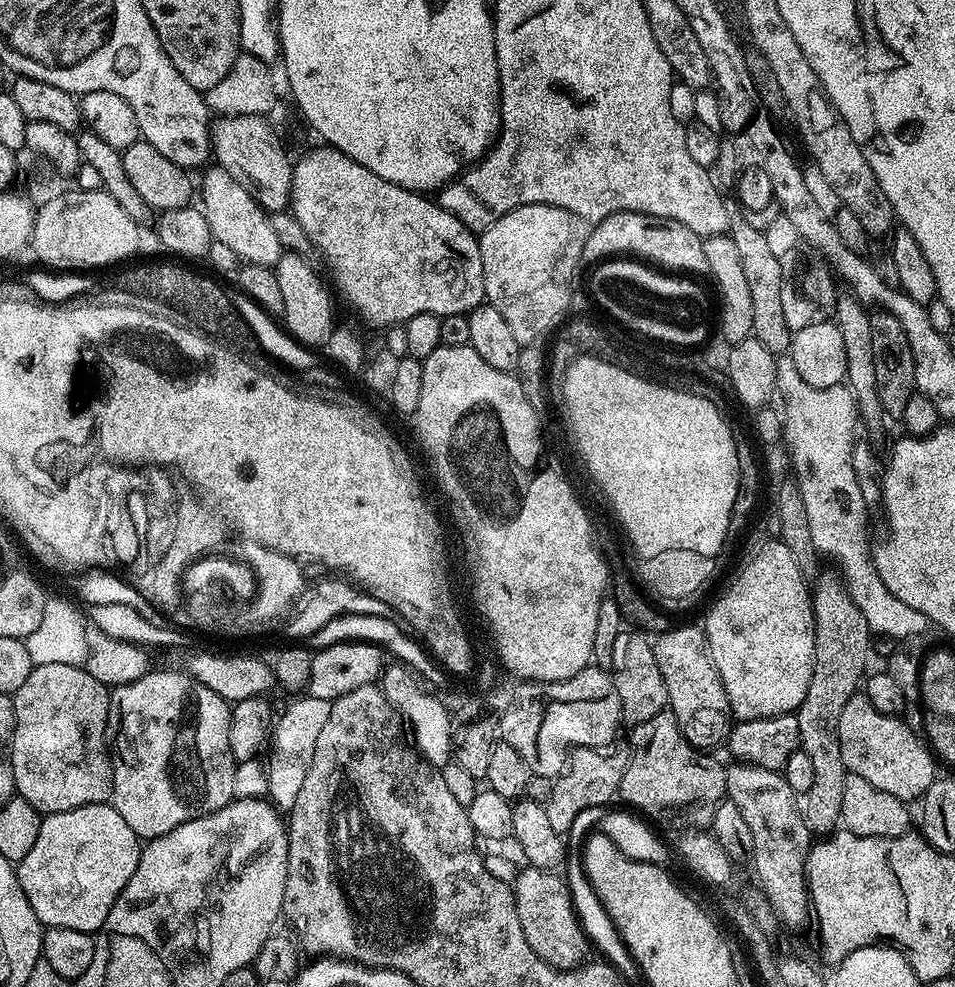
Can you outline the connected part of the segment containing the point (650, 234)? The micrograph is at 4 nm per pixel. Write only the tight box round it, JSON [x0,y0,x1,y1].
[582,212,710,274]

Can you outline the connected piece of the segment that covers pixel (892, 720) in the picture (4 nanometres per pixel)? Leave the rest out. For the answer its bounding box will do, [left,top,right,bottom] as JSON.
[838,694,938,802]

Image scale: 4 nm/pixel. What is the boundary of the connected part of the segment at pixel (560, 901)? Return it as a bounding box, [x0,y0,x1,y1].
[512,867,590,970]

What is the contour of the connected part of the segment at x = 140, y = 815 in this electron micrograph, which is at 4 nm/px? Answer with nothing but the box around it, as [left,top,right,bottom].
[108,670,237,841]

